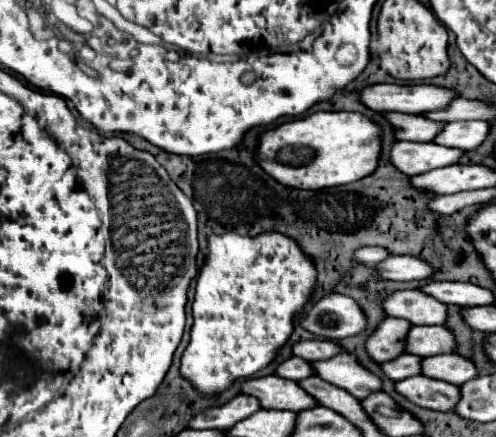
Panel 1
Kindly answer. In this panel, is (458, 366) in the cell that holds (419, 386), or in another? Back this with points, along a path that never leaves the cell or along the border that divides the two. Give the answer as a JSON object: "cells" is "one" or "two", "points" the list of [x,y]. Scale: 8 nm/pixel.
{"cells":"two","points":[[422,374],[430,378],[435,378],[436,380],[448,381],[450,384],[460,386]]}

